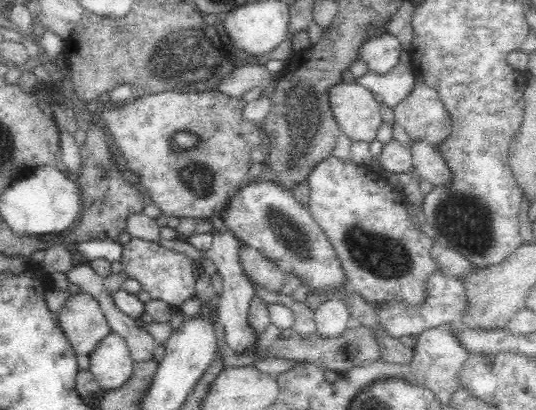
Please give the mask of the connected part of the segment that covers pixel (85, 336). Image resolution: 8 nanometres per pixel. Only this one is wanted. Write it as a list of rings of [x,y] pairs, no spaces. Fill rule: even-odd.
[[[84,292],[70,295],[58,320],[76,355],[92,353],[111,331],[98,300]]]

